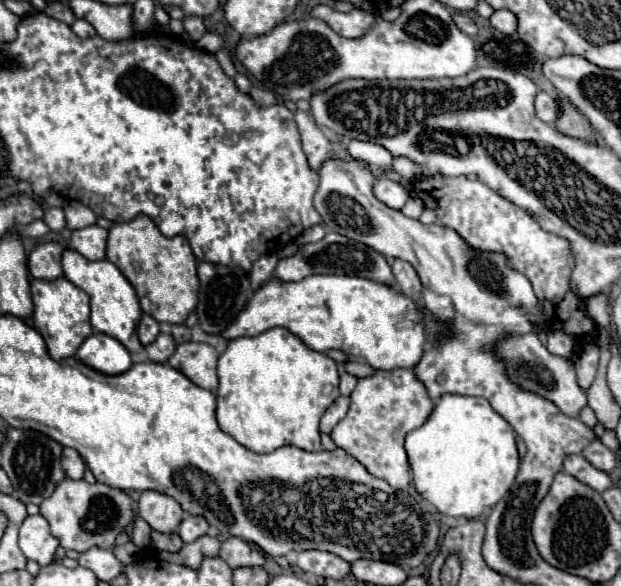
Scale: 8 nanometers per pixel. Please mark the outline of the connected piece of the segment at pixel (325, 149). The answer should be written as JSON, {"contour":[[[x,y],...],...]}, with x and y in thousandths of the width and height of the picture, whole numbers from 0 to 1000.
{"contour":[[[477,189],[473,203],[480,210],[480,224],[483,224],[483,234],[486,234],[486,254],[496,268],[499,288],[512,288],[515,278],[531,271],[531,268],[560,268],[554,251],[544,241],[528,237],[512,220],[512,213],[506,210],[506,203],[496,193]]]}

